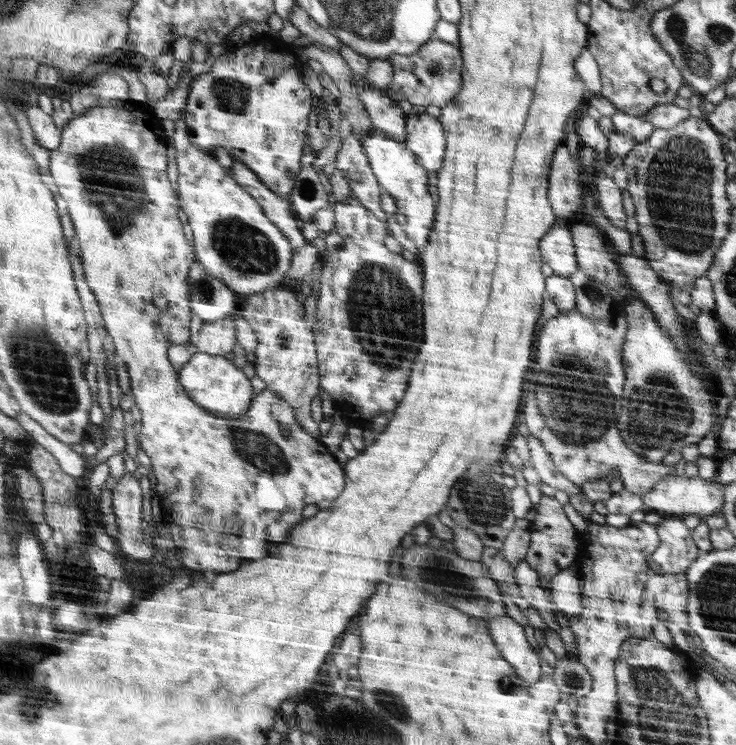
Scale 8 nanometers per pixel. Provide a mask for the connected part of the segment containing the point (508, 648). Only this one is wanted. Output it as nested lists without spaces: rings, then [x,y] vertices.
[[[508,614],[496,618],[486,618],[489,633],[499,647],[500,652],[512,666],[516,674],[528,684],[534,685],[542,676],[540,658],[534,648],[528,644],[522,625],[510,618]]]

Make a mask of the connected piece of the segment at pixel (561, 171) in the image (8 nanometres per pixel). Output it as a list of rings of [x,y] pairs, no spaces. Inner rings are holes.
[[[561,146],[554,151],[550,174],[548,174],[548,202],[560,218],[572,216],[584,196],[584,186],[580,182],[578,160],[570,160],[568,150]]]

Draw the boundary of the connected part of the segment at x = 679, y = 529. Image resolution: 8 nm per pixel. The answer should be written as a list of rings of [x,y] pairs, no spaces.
[[[664,514],[656,526],[662,544],[652,553],[655,567],[660,573],[684,574],[699,556],[699,548],[683,523],[683,516]]]

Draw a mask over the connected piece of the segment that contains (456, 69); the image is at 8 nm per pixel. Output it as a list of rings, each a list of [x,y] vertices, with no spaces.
[[[432,38],[414,54],[392,54],[386,59],[394,69],[387,95],[398,103],[408,99],[412,106],[444,108],[458,96],[463,86],[463,55],[458,45]]]

